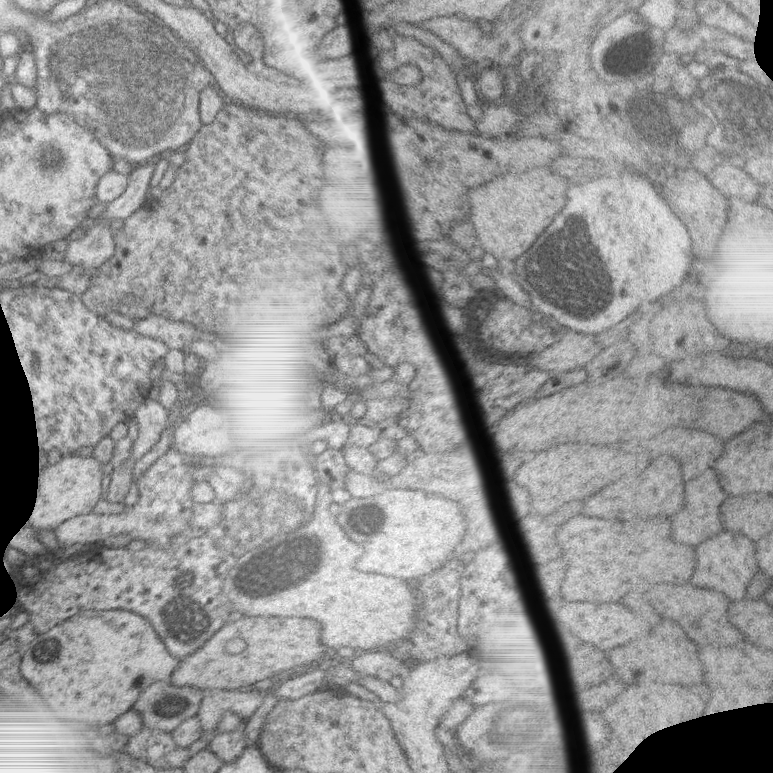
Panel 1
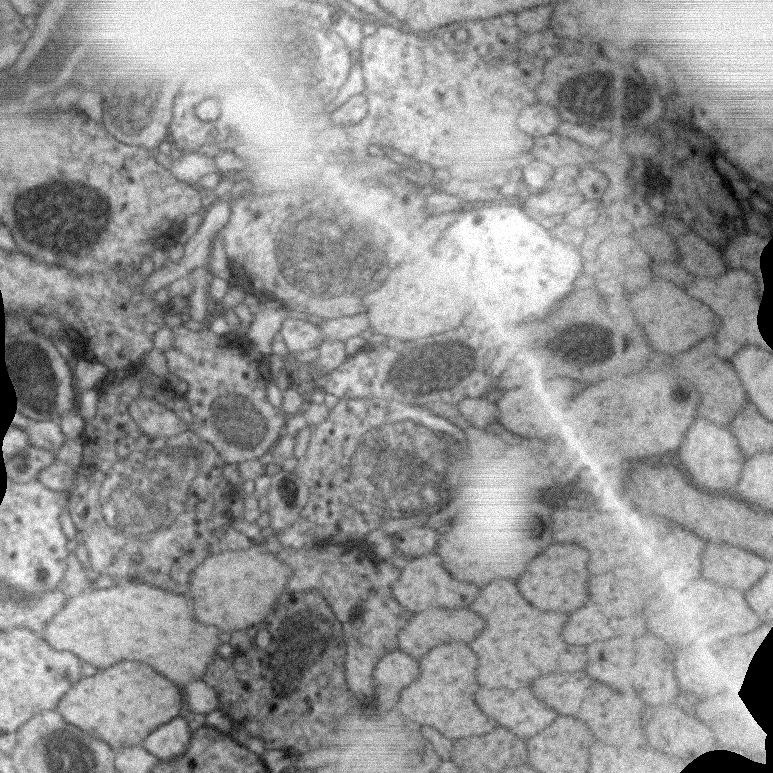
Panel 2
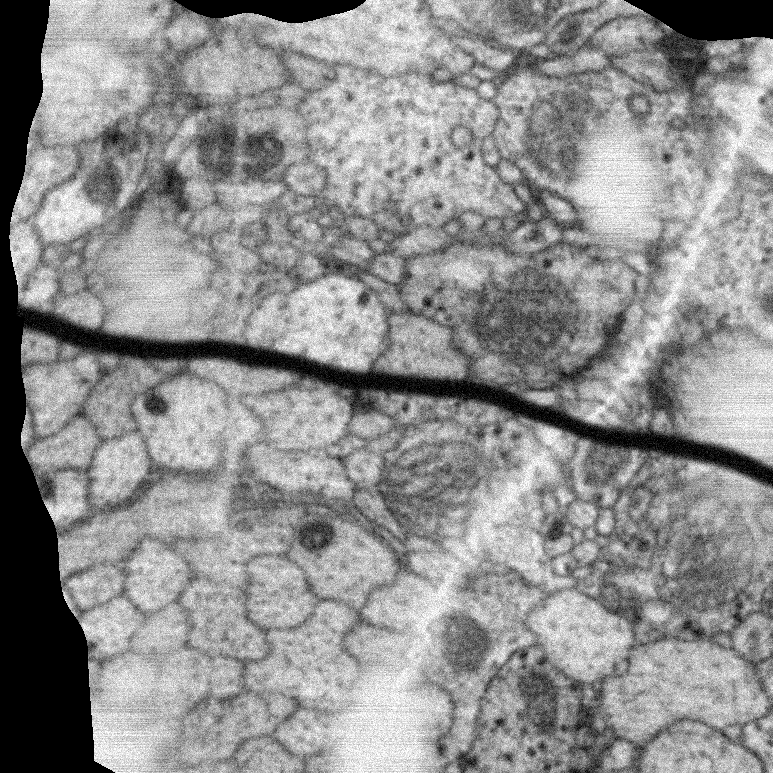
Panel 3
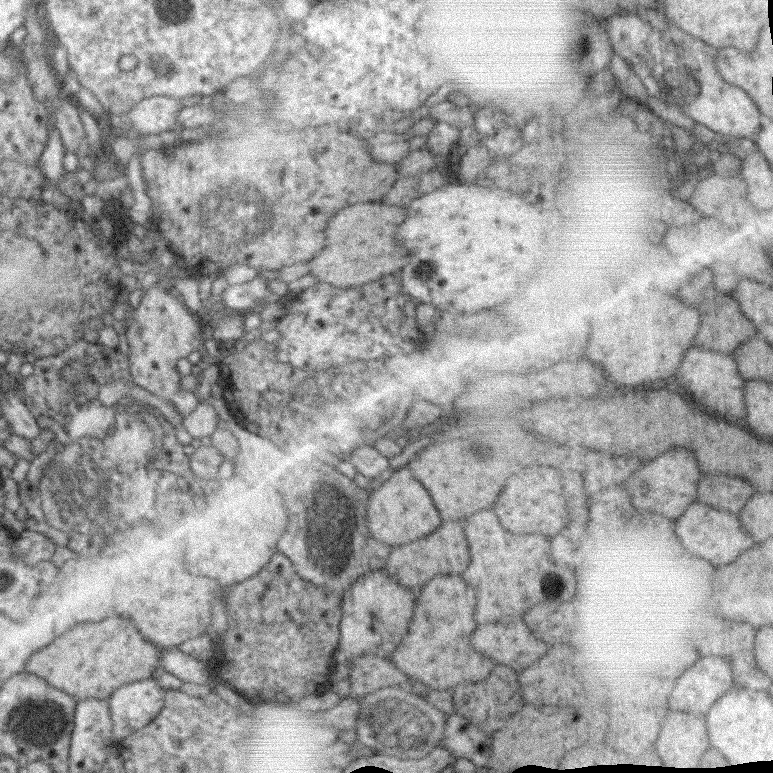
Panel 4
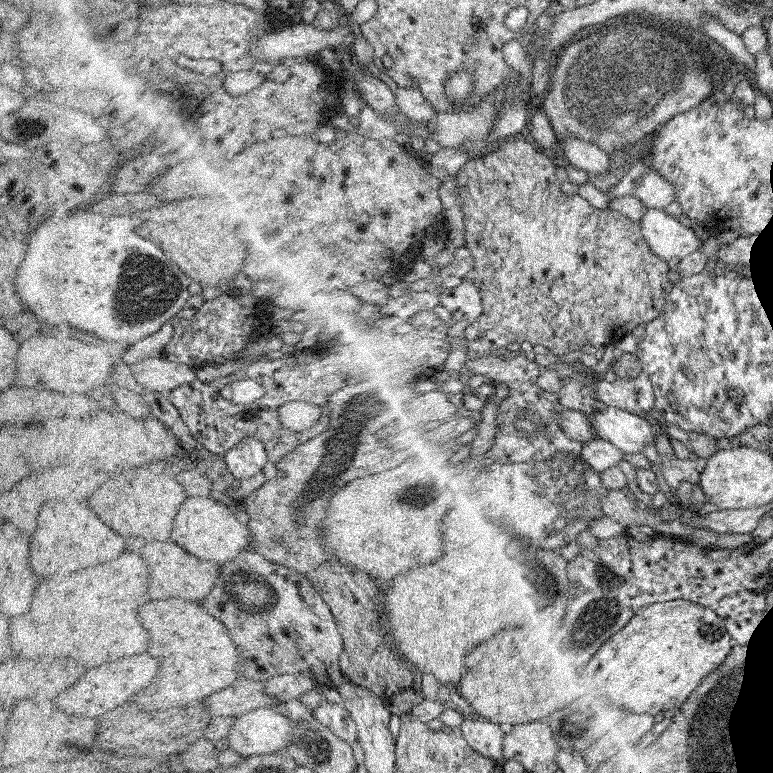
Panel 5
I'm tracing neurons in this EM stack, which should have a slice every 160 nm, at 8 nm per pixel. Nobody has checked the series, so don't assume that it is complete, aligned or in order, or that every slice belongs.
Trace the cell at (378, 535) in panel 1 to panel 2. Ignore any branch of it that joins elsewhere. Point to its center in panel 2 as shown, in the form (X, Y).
(234, 591)

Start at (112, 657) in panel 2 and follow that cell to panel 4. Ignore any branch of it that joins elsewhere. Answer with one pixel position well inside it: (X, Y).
(145, 578)

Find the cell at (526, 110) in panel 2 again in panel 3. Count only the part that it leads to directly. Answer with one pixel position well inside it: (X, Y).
(304, 178)

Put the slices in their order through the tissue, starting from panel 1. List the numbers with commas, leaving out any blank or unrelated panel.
1, 5, 4, 3, 2

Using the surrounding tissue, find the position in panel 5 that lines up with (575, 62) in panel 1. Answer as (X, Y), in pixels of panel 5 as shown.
(71, 117)

